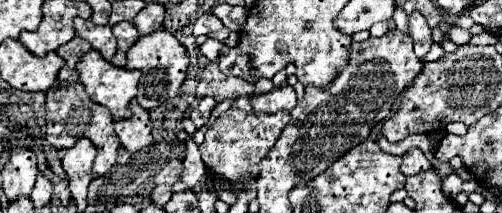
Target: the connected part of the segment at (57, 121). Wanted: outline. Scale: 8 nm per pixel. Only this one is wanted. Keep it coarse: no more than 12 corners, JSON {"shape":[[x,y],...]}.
{"shape":[[80,82],[46,92],[46,140],[62,150],[88,138],[94,174],[114,166],[120,140],[108,108]]}

